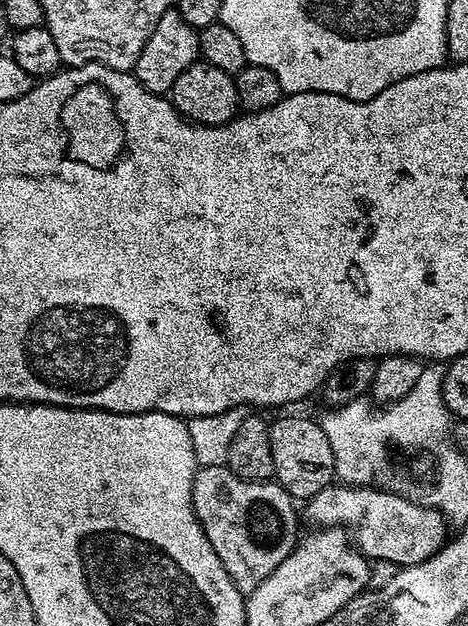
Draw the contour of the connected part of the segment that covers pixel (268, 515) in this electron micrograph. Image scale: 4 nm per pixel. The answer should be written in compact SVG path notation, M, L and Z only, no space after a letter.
M228 465L200 467L193 477L193 507L199 524L207 540L211 540L215 556L219 556L223 568L227 568L227 576L231 576L235 588L239 588L246 596L259 584L263 584L263 580L267 580L267 576L271 576L271 572L275 572L275 568L279 568L279 564L283 564L283 560L287 560L287 556L296 548L299 541L299 510L293 506L296 506L295 500L282 488L280 482L243 480L238 474L231 472Z

